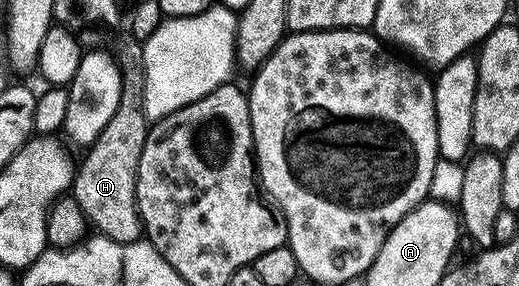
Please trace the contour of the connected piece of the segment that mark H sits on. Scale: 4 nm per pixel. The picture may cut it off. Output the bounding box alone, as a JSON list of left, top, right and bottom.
[71,41,151,243]

